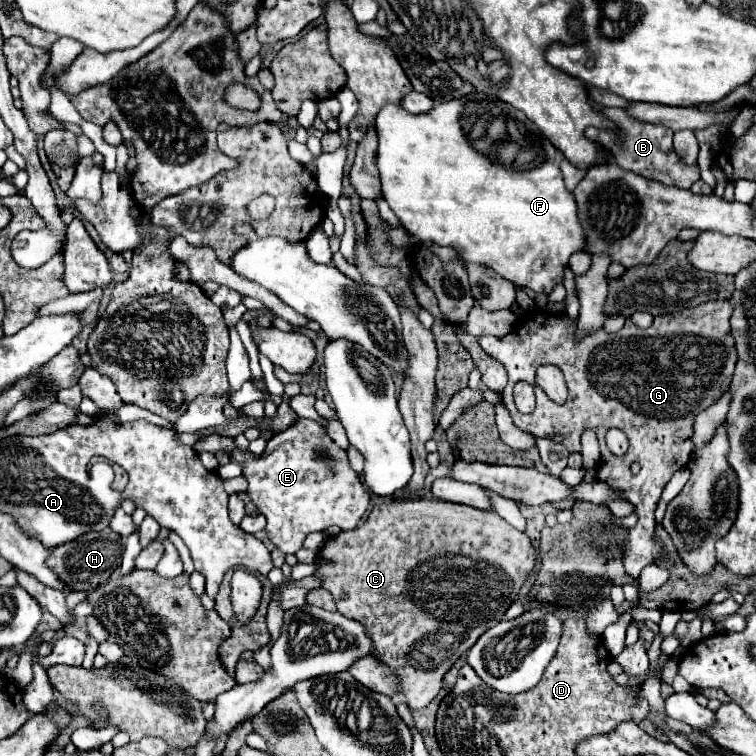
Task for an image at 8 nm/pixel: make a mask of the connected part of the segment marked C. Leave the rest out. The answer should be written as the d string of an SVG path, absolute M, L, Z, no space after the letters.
M395 500L391 504L377 504L359 528L349 530L349 532L339 532L337 536L331 536L319 552L319 558L315 562L319 566L319 570L317 570L315 576L321 578L323 588L331 592L339 614L343 614L349 620L359 620L361 624L367 626L369 636L373 636L373 642L377 646L375 656L381 658L381 662L393 666L395 674L401 678L401 686L405 686L403 698L407 700L409 708L419 710L419 708L429 706L431 700L439 694L439 690L443 688L443 678L449 672L449 668L455 664L455 660L465 656L465 652L473 646L473 642L479 640L481 634L485 634L489 628L493 628L493 624L503 620L503 616L507 612L505 604L515 602L521 586L525 584L531 570L535 568L535 556L537 556L537 552L535 552L529 536L515 530L513 526L509 526L495 512L481 512L481 510L463 506L463 504L453 504L453 502L443 502L443 500L415 500L415 502Z

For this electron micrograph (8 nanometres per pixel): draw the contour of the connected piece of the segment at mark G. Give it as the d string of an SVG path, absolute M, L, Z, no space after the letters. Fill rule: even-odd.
M727 300L705 302L693 310L655 318L647 330L627 320L627 326L617 334L599 330L575 344L573 334L577 324L569 324L567 314L531 312L529 328L517 328L505 338L479 340L481 350L493 360L499 360L509 374L503 404L517 428L537 438L561 442L569 452L581 452L581 434L595 430L601 446L597 480L615 490L619 494L617 498L631 502L639 518L623 544L623 566L633 580L661 552L653 540L653 512L665 484L691 458L693 418L715 404L729 388L737 362L737 350L729 330L731 314L733 306ZM541 364L561 368L569 386L569 398L559 406L535 386L537 408L533 414L521 414L513 402L513 386L517 382L535 384L535 370ZM609 428L621 428L629 438L629 452L621 458L613 456L605 446L605 432ZM633 462L641 466L637 474L631 472Z

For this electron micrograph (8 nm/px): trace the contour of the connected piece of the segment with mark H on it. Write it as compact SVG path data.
M105 528L101 532L89 532L73 542L53 548L49 554L49 566L71 590L91 590L105 582L117 570L117 566L121 564L123 548L125 540L111 528Z

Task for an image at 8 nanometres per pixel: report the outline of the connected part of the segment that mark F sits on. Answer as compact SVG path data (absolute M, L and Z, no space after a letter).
M471 92L459 100L449 100L443 104L435 104L431 112L427 114L409 114L403 106L399 104L389 104L383 106L381 112L377 114L377 136L379 136L379 152L377 152L377 168L381 174L381 184L383 184L383 196L387 200L387 204L391 206L391 210L397 214L397 218L403 222L403 226L409 230L409 234L419 236L423 242L431 240L439 246L449 246L455 248L457 254L465 260L465 262L473 262L473 264L481 264L487 266L491 270L495 270L497 274L501 274L505 280L513 282L519 288L529 288L535 294L551 294L551 290L557 284L563 284L563 276L565 276L565 268L569 264L571 254L575 252L583 252L585 250L585 232L583 226L577 220L577 204L573 194L565 188L563 184L563 176L559 166L555 164L555 146L541 134L541 130L519 110L513 110L513 106L503 104L501 100L483 94L483 92Z

